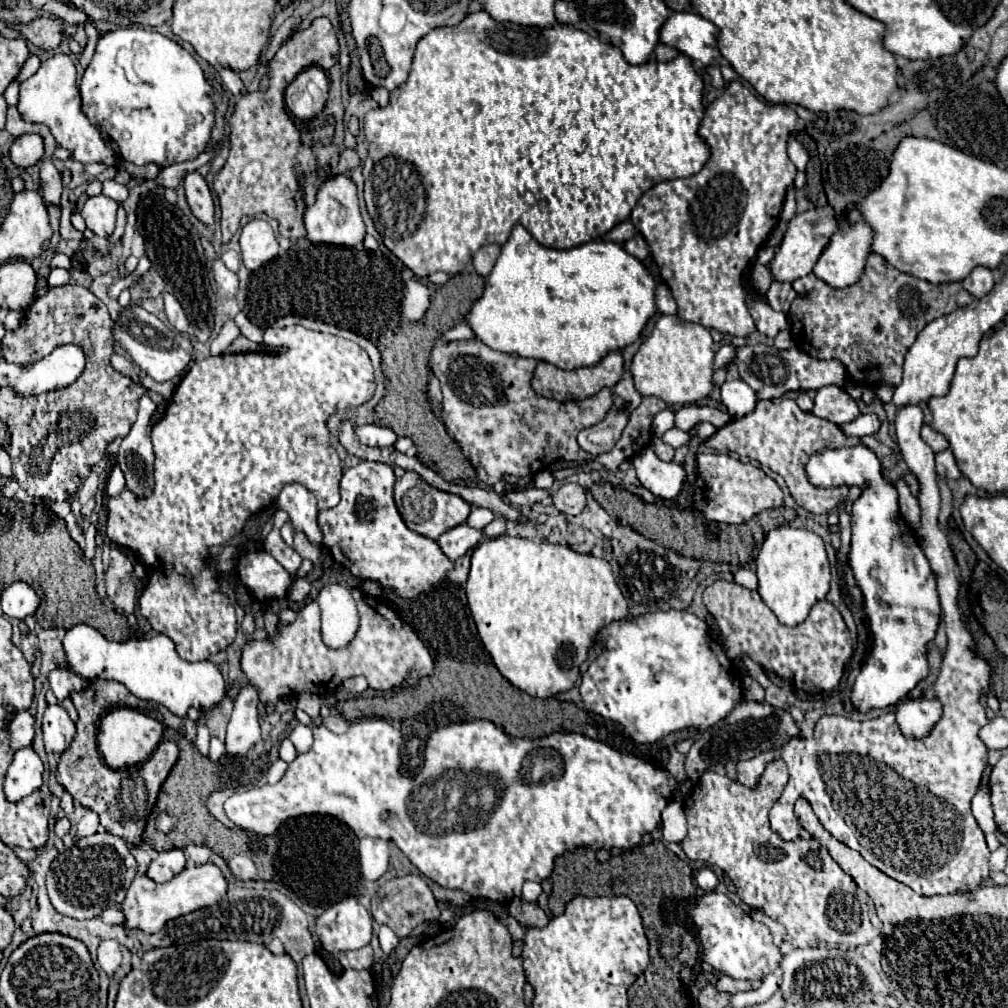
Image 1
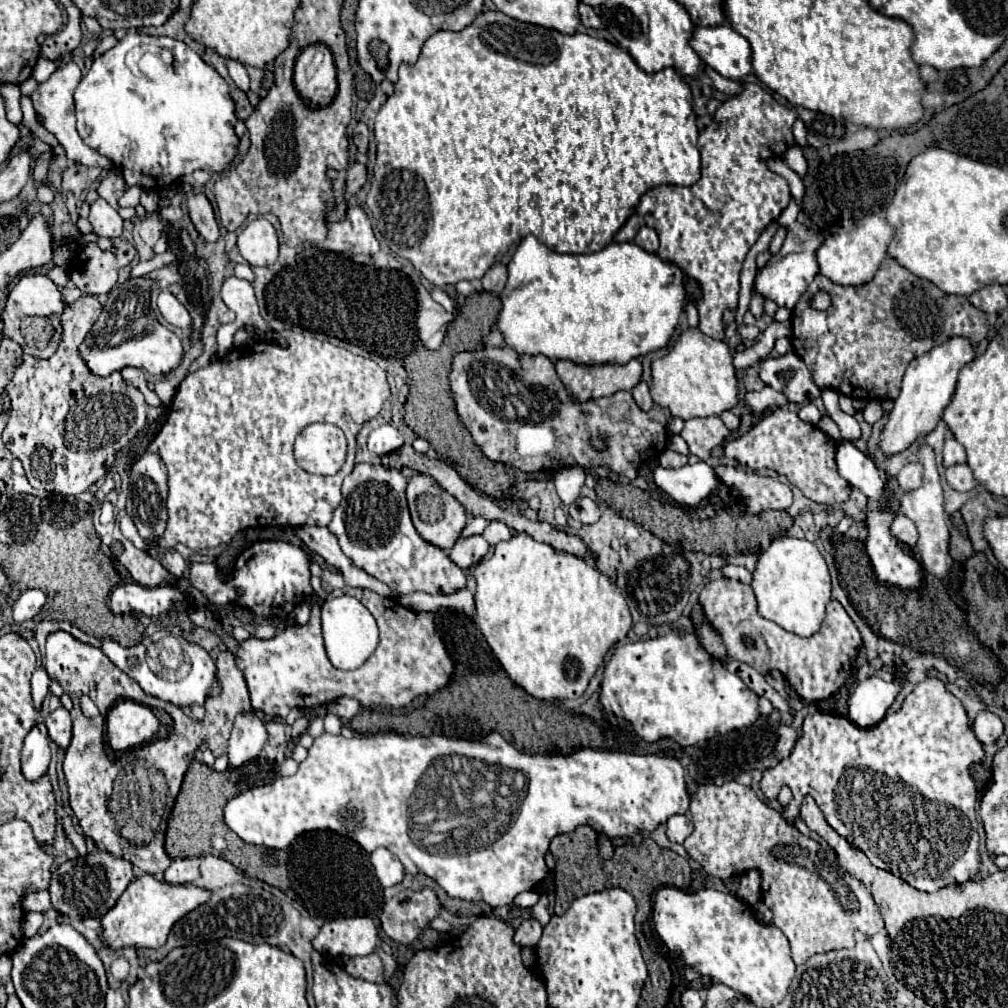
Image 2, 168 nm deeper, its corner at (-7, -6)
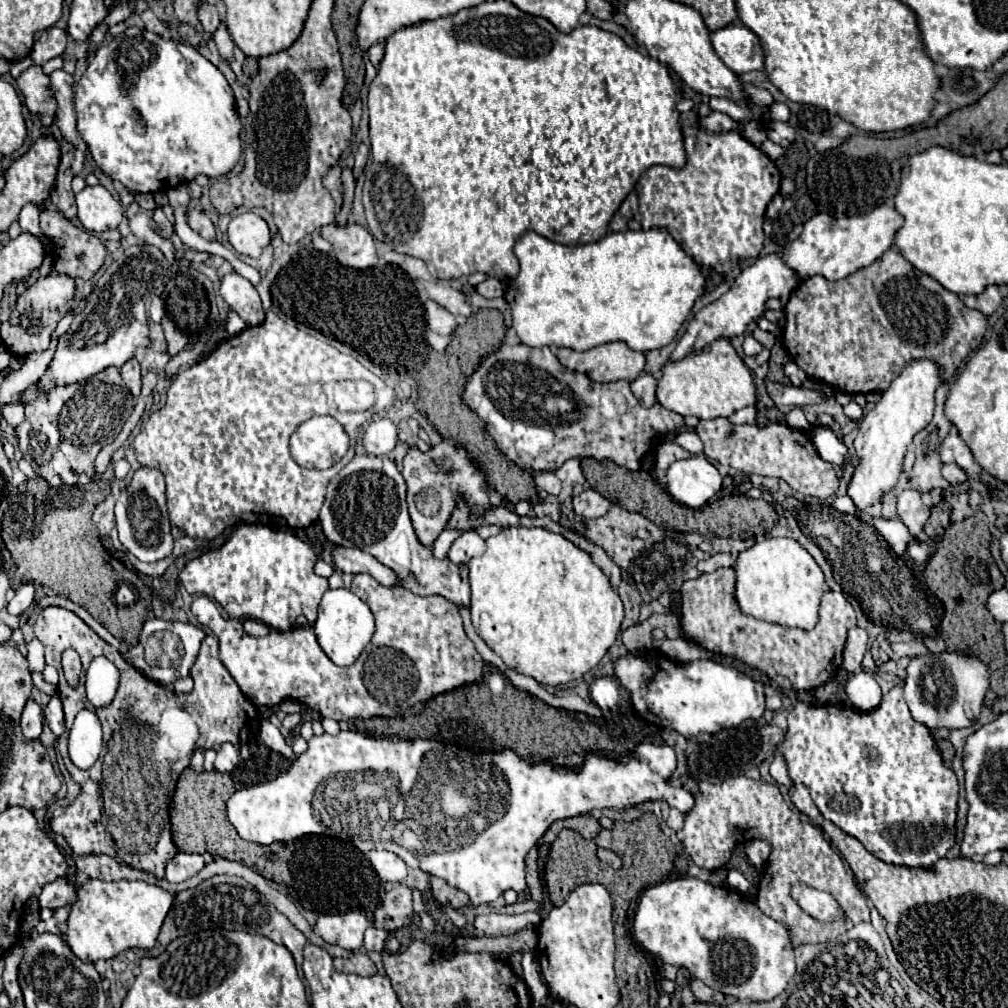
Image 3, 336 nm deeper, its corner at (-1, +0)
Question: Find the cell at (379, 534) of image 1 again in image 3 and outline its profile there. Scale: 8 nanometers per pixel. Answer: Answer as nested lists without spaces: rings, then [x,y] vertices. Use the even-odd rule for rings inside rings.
[[[369,454],[355,456],[339,470],[329,482],[319,522],[331,542],[345,548],[359,548],[395,570],[403,580],[403,588],[419,596],[437,594],[455,606],[469,608],[471,590],[469,584],[461,580],[459,568],[451,560],[433,558],[433,552],[417,540],[407,512],[405,480],[389,458]]]

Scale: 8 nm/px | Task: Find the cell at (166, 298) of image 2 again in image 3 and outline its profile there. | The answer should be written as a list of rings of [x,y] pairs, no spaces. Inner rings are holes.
[[[159,296],[151,298],[151,302],[149,302],[149,318],[151,318],[153,322],[161,322],[163,314],[165,314],[165,304],[163,304],[163,300],[161,300]]]

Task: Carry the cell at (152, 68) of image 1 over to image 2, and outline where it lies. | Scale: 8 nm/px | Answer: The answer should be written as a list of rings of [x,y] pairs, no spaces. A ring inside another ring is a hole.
[[[129,32],[115,48],[95,58],[93,66],[79,82],[75,108],[81,138],[99,154],[111,158],[129,186],[163,190],[179,176],[191,174],[193,170],[221,172],[233,162],[239,144],[233,130],[237,120],[235,104],[229,96],[227,82],[185,42],[165,36]]]

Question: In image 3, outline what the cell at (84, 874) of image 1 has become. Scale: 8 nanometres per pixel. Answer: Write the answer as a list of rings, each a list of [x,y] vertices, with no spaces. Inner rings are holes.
[[[59,878],[55,882],[49,882],[37,900],[41,908],[57,910],[65,904],[73,904],[75,898],[77,898],[77,886],[67,878]]]

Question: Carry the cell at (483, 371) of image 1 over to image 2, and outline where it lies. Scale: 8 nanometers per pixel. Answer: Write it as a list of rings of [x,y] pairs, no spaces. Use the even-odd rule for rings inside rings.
[[[483,346],[471,352],[459,352],[451,362],[449,386],[455,412],[481,452],[493,462],[509,464],[525,472],[559,470],[563,466],[609,466],[633,480],[639,464],[659,456],[667,444],[667,422],[671,418],[667,408],[655,404],[649,412],[641,412],[631,392],[617,392],[609,398],[589,400],[585,414],[581,404],[569,400],[565,386],[555,374],[553,362],[541,354],[517,354],[507,346]],[[525,424],[529,424],[529,440],[533,440],[533,454],[529,458],[519,454],[517,444],[519,430]],[[591,436],[605,436],[609,448],[605,452],[595,452],[589,446]],[[537,438],[539,444],[535,442]]]

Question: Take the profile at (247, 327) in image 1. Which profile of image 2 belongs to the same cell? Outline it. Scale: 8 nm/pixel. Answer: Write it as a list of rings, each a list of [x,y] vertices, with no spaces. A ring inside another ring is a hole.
[[[229,276],[223,282],[221,288],[221,298],[227,304],[227,308],[231,308],[237,314],[235,324],[237,326],[253,326],[261,332],[267,332],[267,324],[259,314],[259,306],[253,294],[253,286],[247,280]]]

